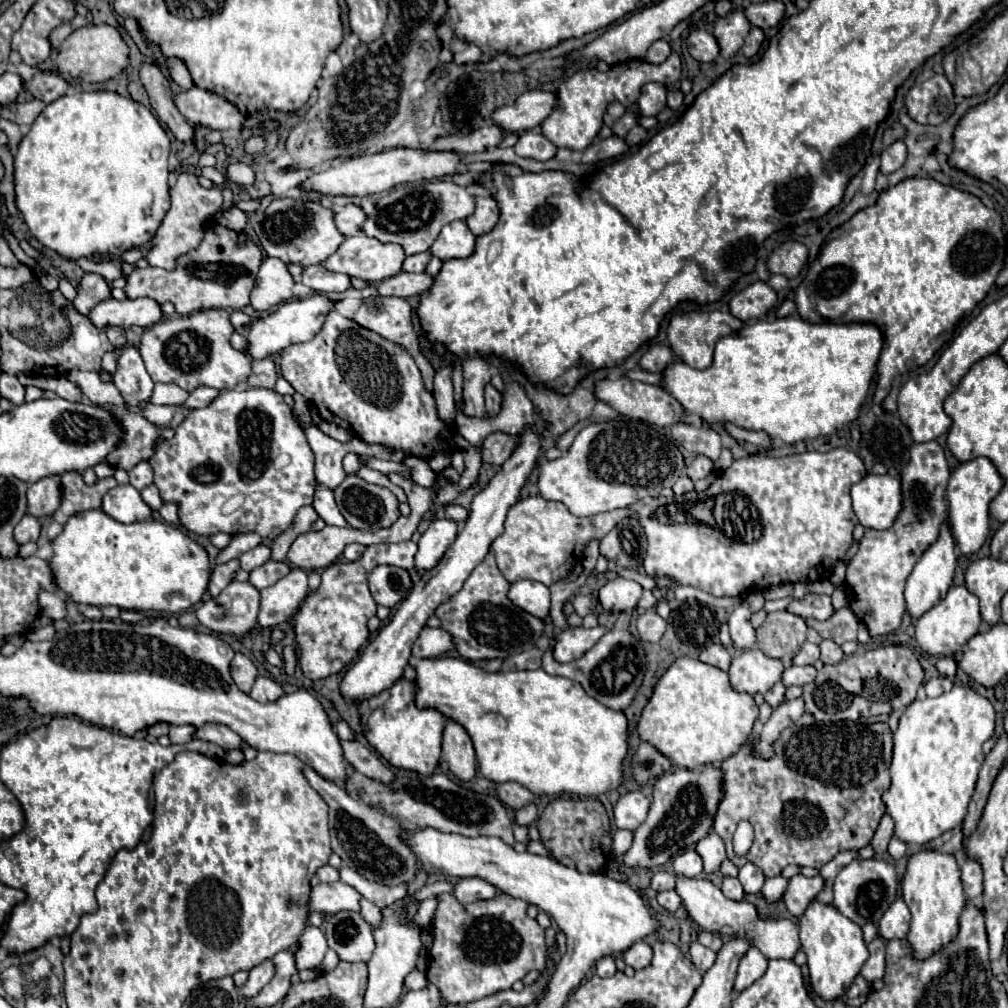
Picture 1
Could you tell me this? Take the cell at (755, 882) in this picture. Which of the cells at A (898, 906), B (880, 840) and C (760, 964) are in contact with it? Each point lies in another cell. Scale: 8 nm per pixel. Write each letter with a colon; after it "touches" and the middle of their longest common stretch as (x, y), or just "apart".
A: apart
B: apart
C: apart

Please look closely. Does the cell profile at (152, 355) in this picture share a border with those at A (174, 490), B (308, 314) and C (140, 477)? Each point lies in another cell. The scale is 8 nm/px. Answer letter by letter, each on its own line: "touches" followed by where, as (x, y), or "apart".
A: touches (232, 388)
B: touches (247, 355)
C: apart

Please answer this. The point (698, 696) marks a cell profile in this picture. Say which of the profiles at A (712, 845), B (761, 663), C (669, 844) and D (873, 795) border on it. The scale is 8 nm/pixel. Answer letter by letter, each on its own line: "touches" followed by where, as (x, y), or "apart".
A: apart
B: touches (734, 688)
C: touches (698, 767)
D: touches (733, 753)

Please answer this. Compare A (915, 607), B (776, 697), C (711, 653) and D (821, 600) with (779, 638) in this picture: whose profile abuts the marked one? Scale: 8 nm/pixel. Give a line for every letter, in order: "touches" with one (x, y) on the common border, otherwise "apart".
A: apart
B: apart
C: apart
D: touches (794, 613)

